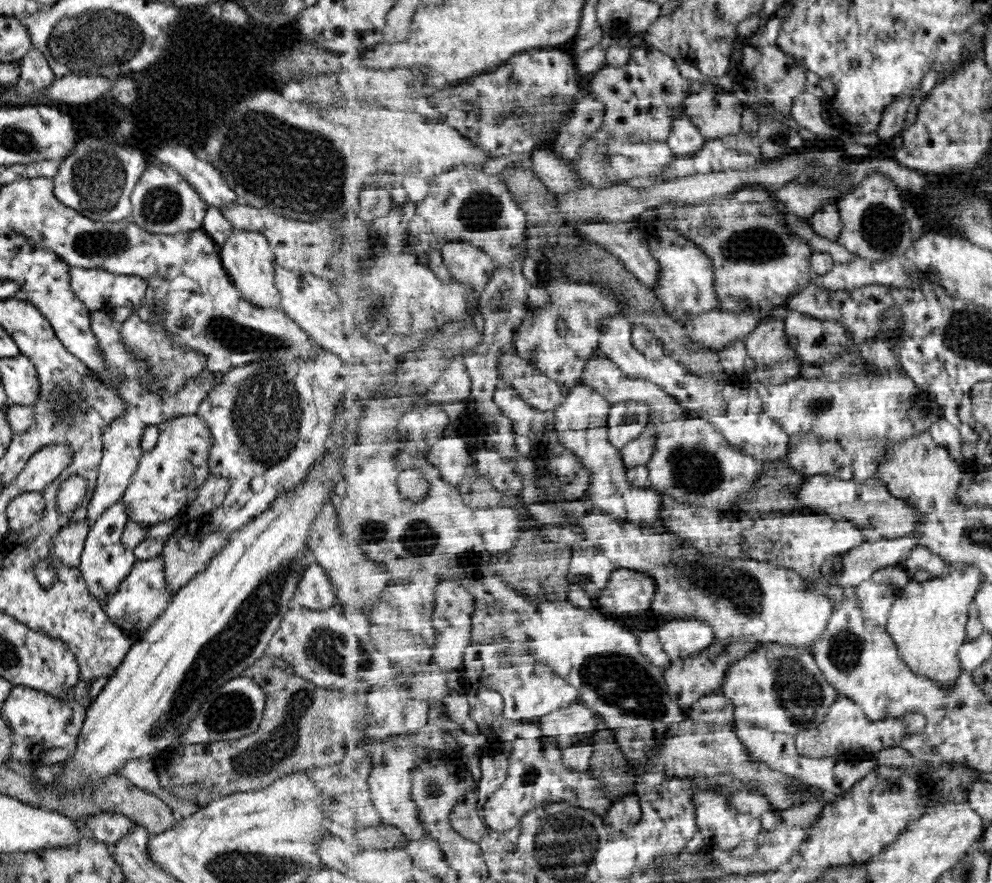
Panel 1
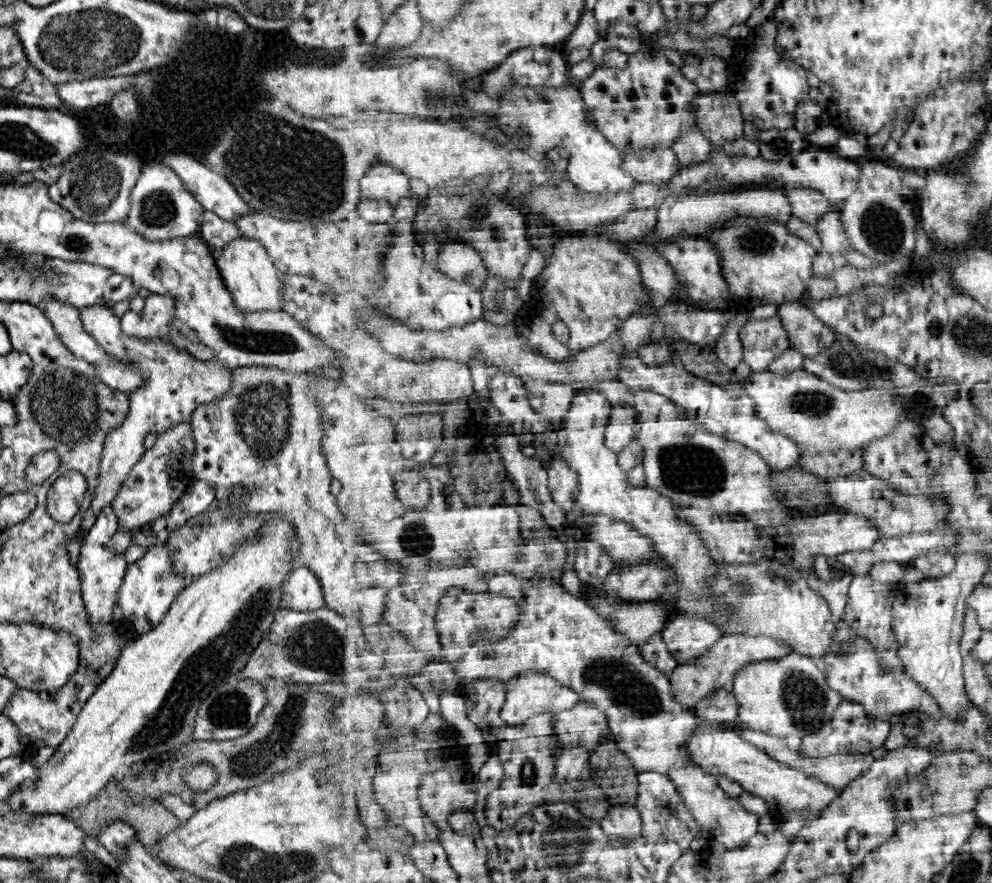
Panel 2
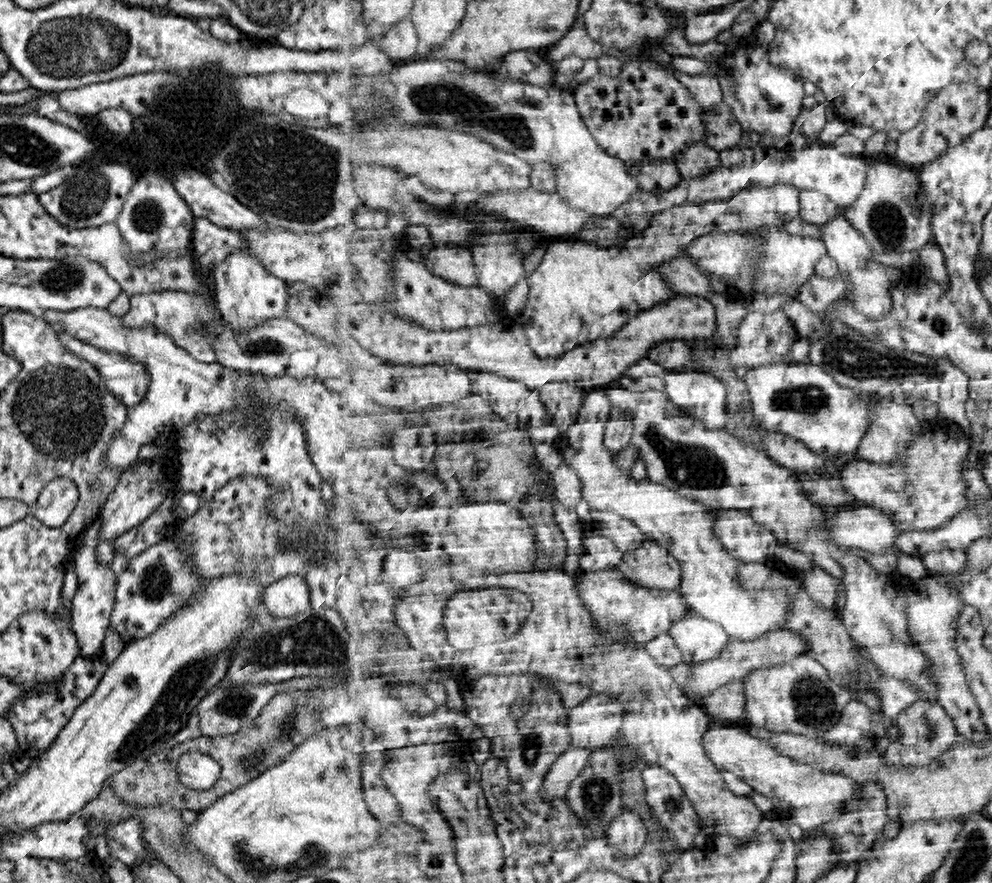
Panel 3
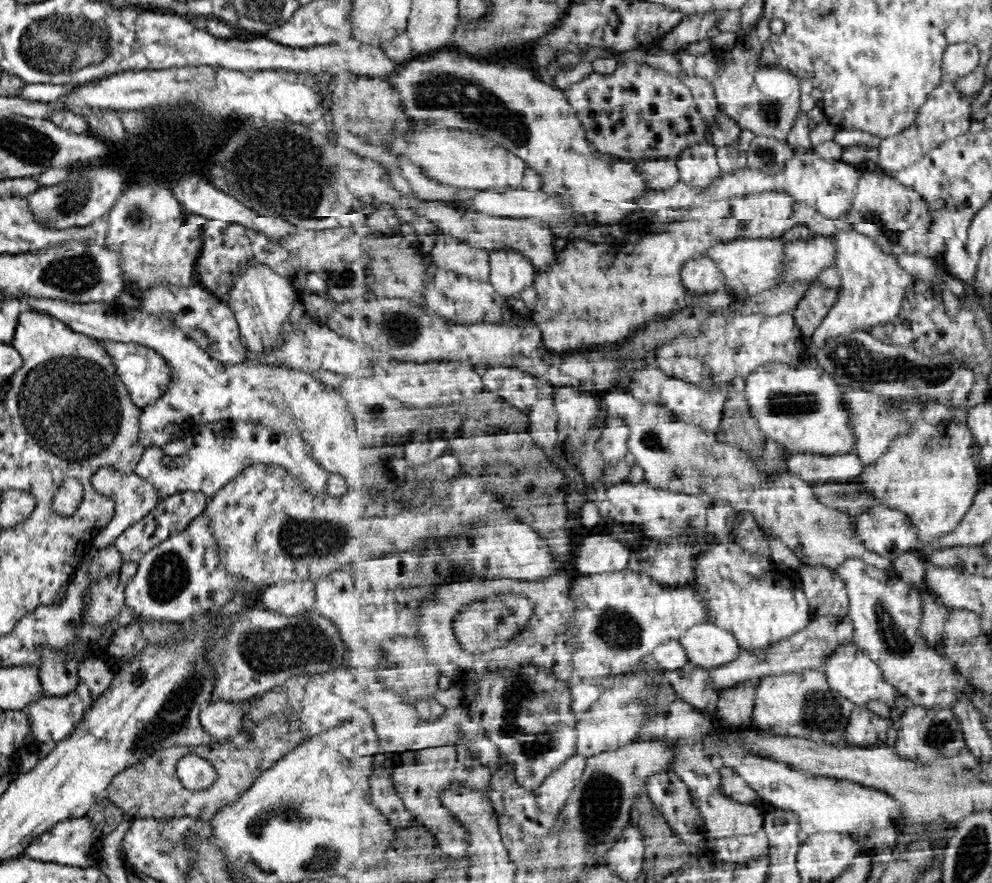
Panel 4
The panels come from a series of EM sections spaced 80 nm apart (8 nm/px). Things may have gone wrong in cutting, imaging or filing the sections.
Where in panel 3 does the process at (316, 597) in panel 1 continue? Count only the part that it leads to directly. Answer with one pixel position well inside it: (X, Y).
(287, 597)

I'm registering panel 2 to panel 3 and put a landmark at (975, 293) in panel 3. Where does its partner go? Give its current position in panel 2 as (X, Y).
(970, 297)

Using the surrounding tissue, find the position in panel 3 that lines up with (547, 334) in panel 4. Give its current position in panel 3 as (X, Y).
(533, 338)

